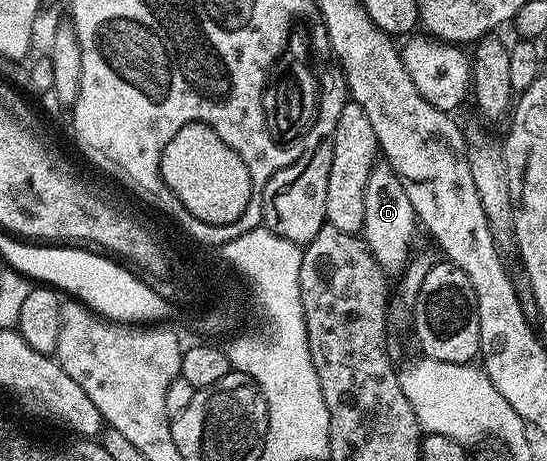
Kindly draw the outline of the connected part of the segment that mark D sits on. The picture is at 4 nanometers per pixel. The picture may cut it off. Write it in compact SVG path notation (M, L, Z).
M375 168L368 181L364 203L364 223L361 236L380 268L387 275L394 275L409 263L410 244L414 241L414 232L419 232L420 229L412 202L408 200L408 195L404 191L402 178L385 168Z

